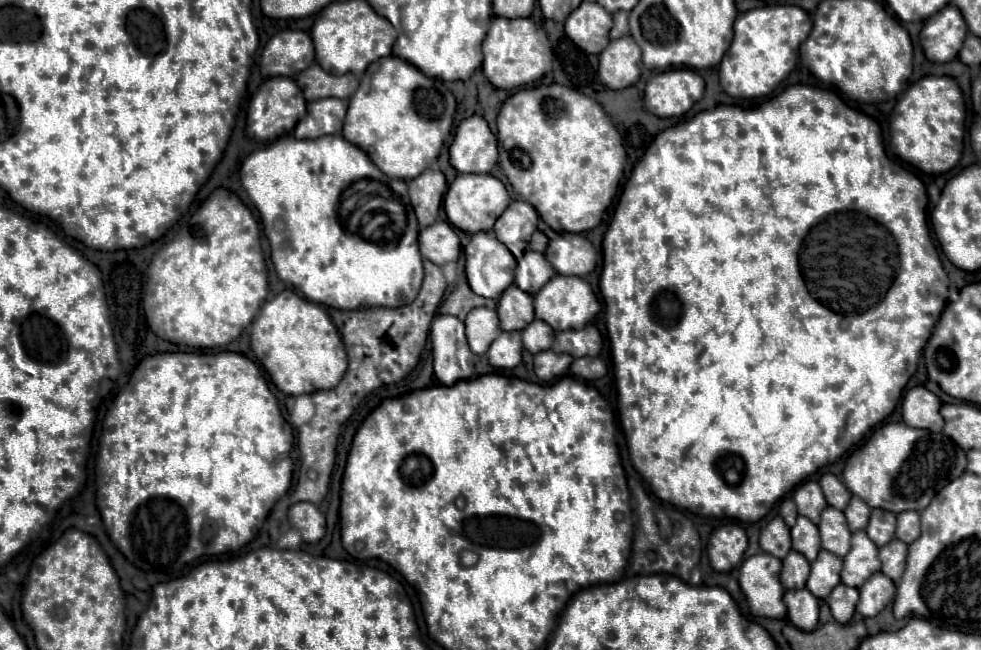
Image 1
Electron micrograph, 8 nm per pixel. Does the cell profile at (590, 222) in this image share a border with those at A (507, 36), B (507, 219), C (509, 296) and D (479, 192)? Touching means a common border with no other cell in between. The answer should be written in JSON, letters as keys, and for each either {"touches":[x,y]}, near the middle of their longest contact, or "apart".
{"A":{"touches":[524,86]},"B":{"touches":[531,205]},"C":"apart","D":{"touches":[509,190]}}

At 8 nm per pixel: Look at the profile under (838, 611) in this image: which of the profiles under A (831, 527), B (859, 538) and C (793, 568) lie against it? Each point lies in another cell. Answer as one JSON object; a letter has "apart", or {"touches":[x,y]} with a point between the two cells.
{"A":"apart","B":{"touches":[848,585]},"C":"apart"}

